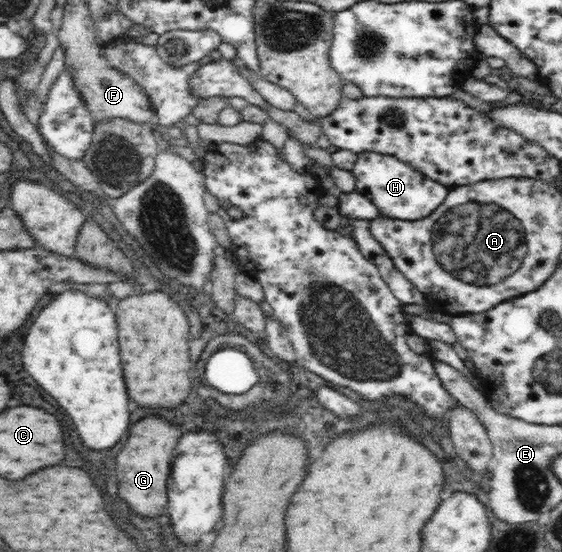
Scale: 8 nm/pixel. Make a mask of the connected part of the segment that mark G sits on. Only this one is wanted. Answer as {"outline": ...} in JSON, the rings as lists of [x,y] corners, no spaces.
{"outline":[[[143,417],[131,431],[125,447],[117,455],[117,475],[121,481],[119,497],[133,507],[139,515],[159,515],[161,507],[167,505],[167,483],[171,475],[171,463],[175,459],[175,447],[181,439],[181,427],[165,421],[163,417]]]}

